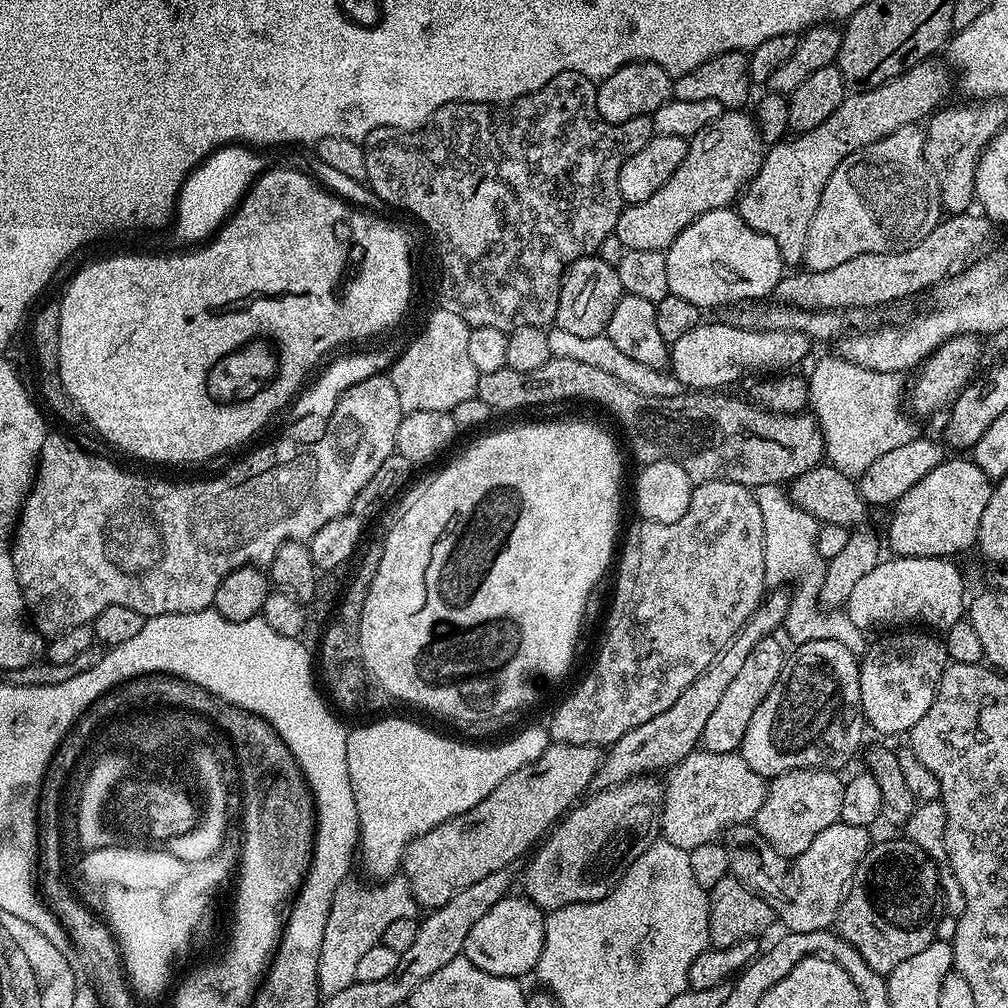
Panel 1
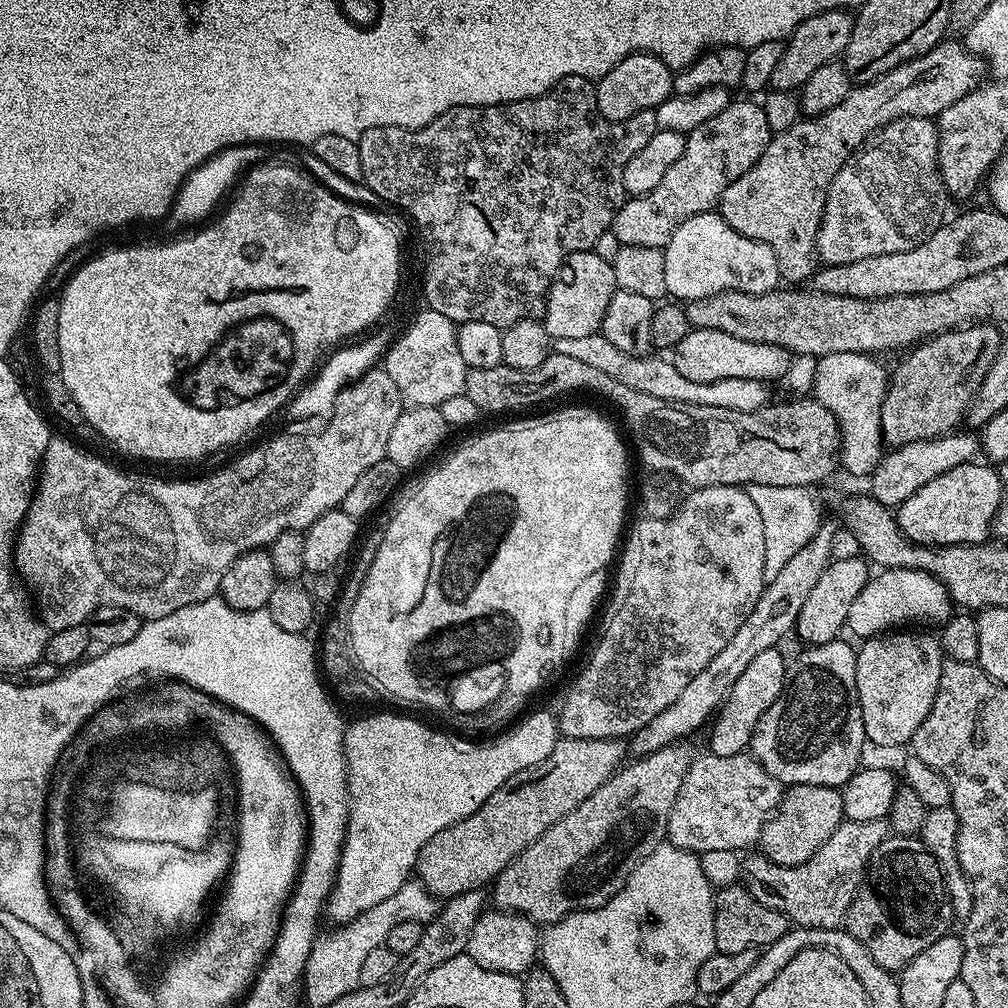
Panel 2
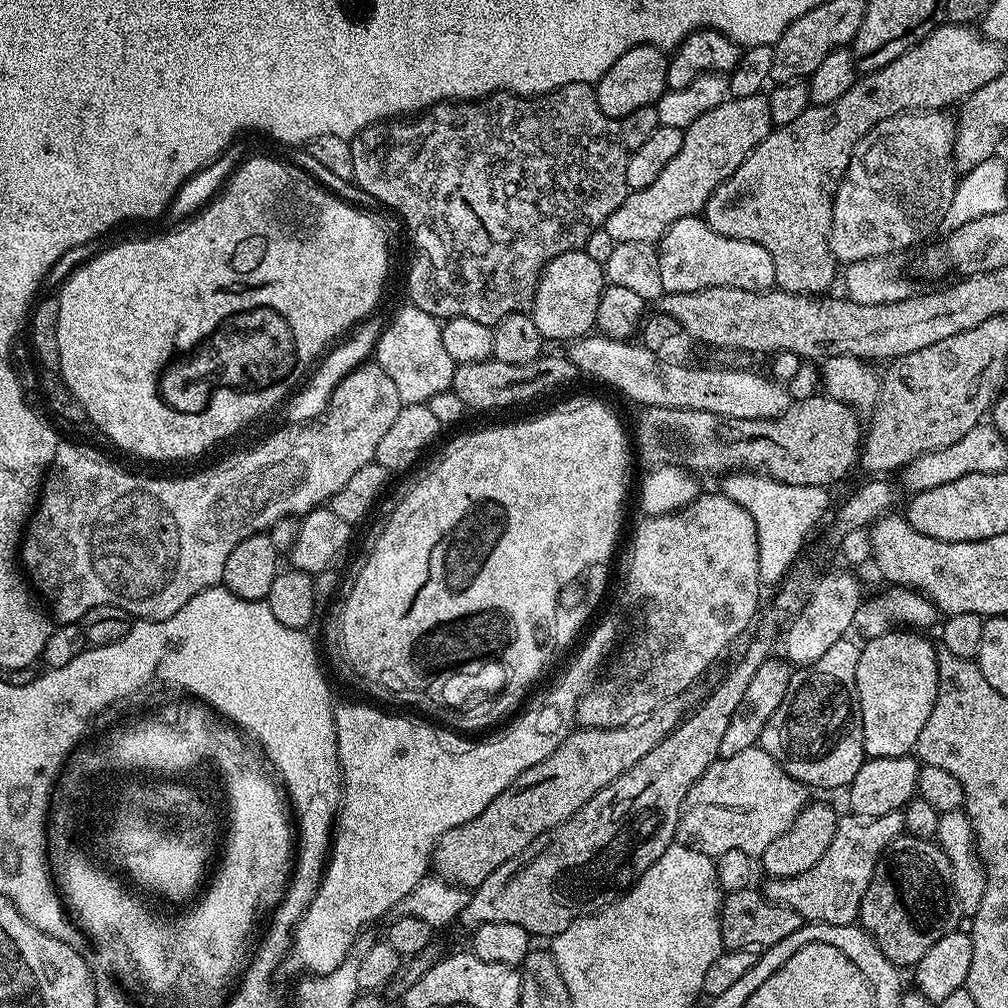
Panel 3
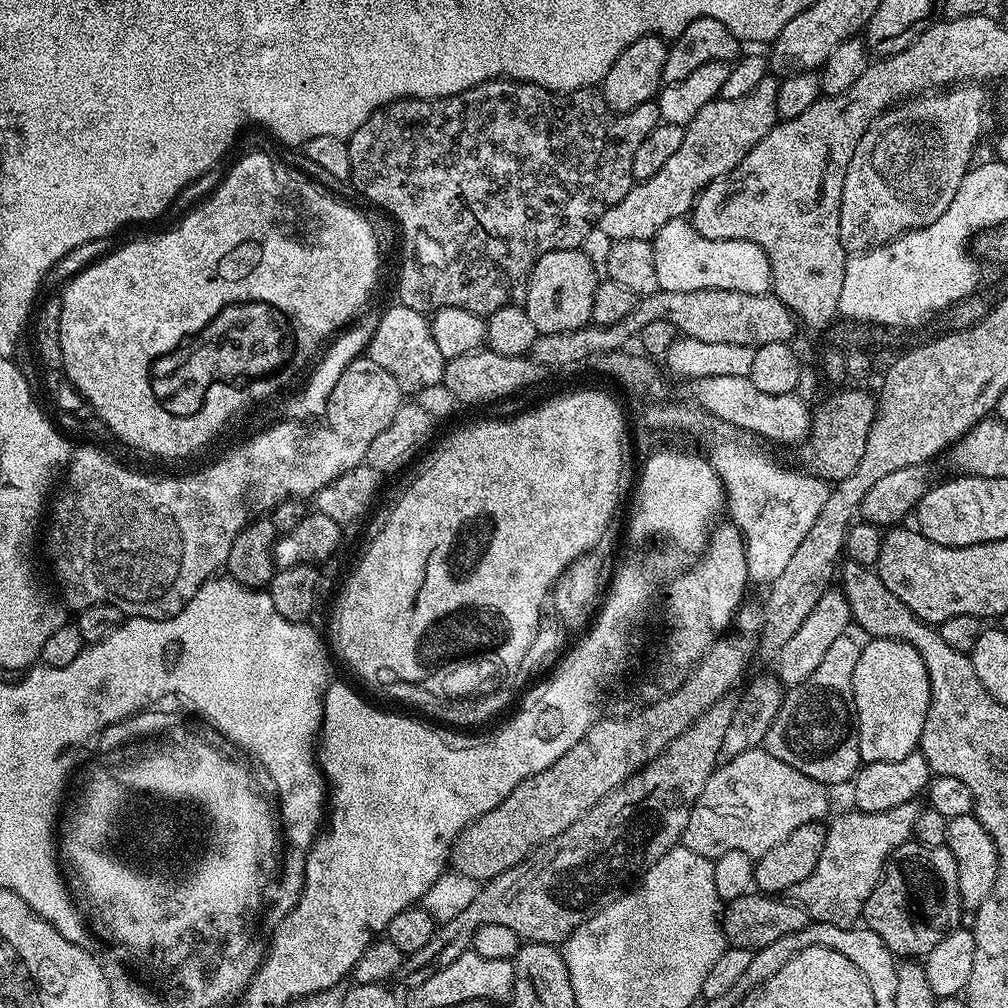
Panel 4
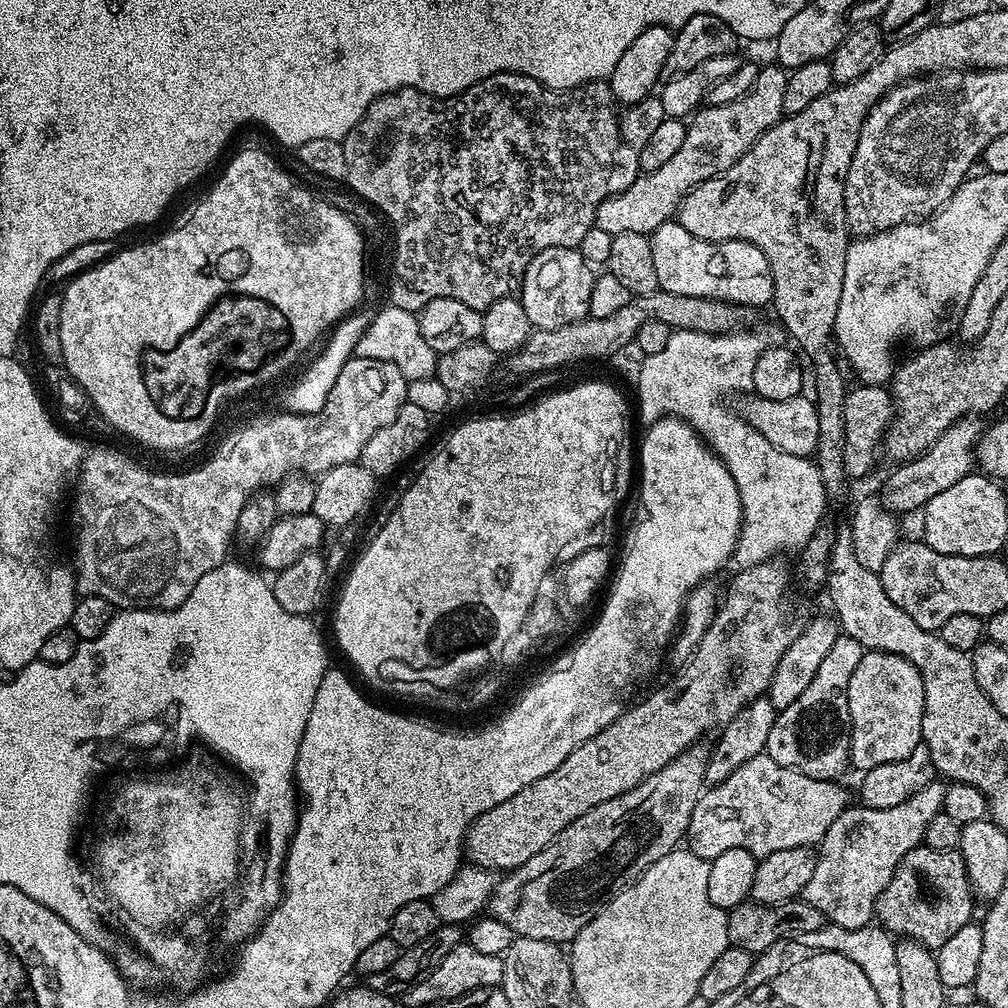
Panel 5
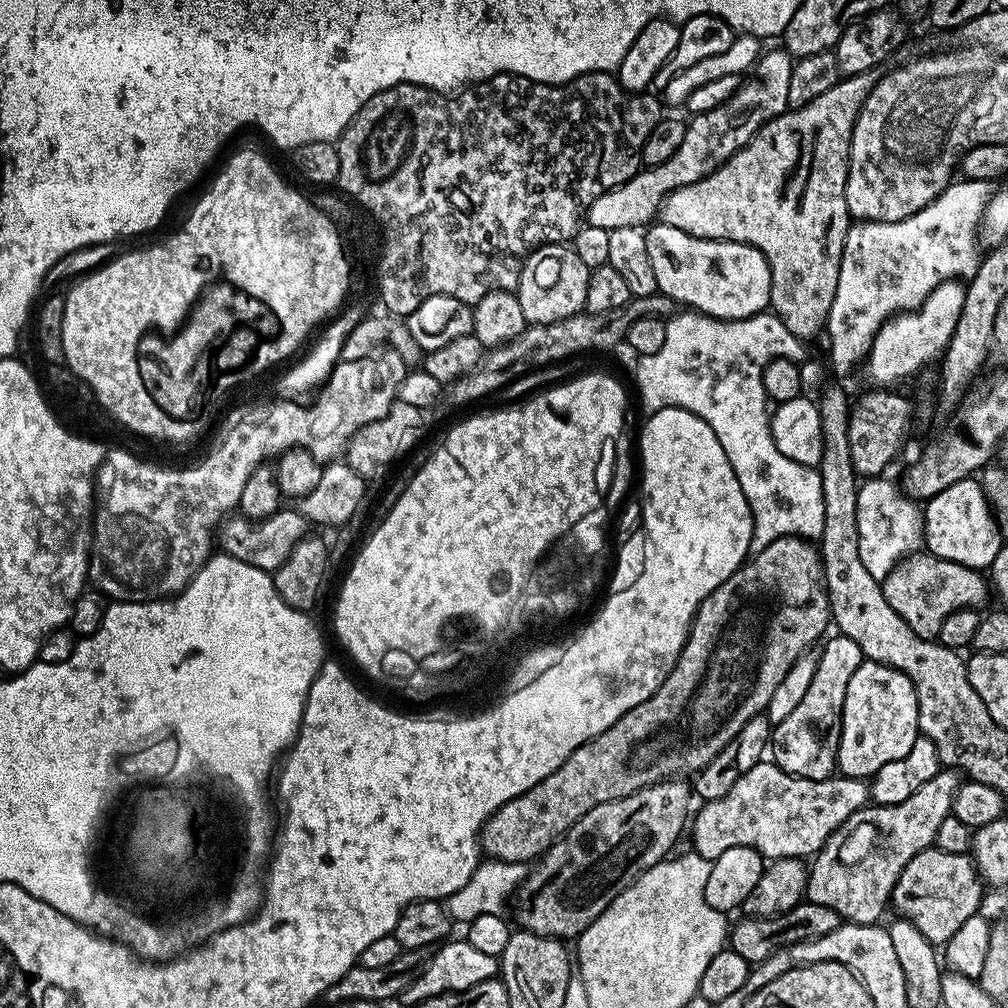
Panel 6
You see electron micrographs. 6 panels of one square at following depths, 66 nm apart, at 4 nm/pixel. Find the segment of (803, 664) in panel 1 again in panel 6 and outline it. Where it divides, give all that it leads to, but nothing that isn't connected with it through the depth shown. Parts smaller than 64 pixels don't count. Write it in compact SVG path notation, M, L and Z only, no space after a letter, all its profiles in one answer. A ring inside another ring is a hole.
M832 635L823 641L824 649L819 649L820 661L814 670L814 678L810 681L810 690L806 690L802 702L794 706L791 714L786 714L782 722L774 725L770 741L771 759L783 772L811 780L829 779L837 771L836 755L840 741L842 710L846 702L846 686L850 686L854 670L858 670L860 663L865 660L854 638Z

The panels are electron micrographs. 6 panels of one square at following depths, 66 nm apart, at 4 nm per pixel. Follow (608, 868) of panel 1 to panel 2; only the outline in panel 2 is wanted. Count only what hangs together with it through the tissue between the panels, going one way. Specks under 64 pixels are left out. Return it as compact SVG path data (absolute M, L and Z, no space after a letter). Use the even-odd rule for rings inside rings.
M688 742L656 749L625 763L566 818L558 818L526 850L497 874L490 900L502 912L529 916L538 926L558 922L571 912L602 906L626 886L628 876L659 844L665 843L674 798L694 759Z

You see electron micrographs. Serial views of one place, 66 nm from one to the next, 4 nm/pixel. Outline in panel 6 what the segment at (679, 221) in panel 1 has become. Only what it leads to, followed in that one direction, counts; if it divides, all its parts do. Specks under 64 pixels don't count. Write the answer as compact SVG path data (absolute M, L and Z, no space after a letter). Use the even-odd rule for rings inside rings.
M777 46L773 52L765 51L757 60L755 68L751 69L750 75L741 83L735 98L706 114L692 116L687 121L688 129L686 138L682 138L682 146L678 146L678 150L674 150L666 162L641 167L626 182L598 194L598 198L590 202L586 223L602 226L602 230L607 232L622 230L622 226L644 228L651 225L659 217L662 202L674 190L690 186L719 170L738 149L744 148L756 137L760 127L789 111L793 63L794 58L783 47Z

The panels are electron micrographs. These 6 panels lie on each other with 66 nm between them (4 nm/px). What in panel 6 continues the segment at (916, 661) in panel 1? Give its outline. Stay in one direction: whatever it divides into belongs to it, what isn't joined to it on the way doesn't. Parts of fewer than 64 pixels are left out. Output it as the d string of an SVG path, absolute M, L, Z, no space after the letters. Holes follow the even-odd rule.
M863 660L846 686L836 766L841 776L871 778L886 762L906 758L920 737L916 684L883 660Z

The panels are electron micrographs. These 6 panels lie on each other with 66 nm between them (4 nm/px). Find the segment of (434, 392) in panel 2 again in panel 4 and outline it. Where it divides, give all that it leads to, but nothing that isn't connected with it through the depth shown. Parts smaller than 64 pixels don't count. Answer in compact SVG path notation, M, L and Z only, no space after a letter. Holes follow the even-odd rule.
M399 302L393 304L393 308L383 309L381 322L374 332L373 340L368 344L366 356L378 362L382 370L390 370L390 374L394 374L401 393L415 394L426 386L434 386L443 381L446 361L434 343L429 317Z

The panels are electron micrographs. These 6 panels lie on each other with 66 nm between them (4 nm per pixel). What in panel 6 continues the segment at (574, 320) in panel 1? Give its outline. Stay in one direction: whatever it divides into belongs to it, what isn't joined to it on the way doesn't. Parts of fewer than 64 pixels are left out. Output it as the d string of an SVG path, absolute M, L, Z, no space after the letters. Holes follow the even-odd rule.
M567 243L544 244L532 251L524 261L520 281L514 289L522 306L522 314L529 324L558 322L562 318L579 316L585 311L589 271L586 262L582 262L582 258L578 258L578 254L574 254Z

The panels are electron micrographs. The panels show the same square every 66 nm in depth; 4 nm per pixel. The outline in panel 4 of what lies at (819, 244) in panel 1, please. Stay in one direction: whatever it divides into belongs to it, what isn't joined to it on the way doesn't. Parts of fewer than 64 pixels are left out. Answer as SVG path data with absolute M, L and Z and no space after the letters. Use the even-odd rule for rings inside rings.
M969 82L909 98L889 108L862 134L846 170L840 203L840 241L849 253L869 252L904 232L930 226L930 222L938 222L946 214L946 206L954 202L954 194L973 163L972 151L988 124L992 108L994 112L993 101L988 101L984 88L987 87Z

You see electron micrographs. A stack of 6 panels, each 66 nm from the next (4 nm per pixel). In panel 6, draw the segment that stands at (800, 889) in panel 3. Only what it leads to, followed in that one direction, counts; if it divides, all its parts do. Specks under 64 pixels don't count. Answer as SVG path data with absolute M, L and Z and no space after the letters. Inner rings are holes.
M942 770L906 802L859 808L822 845L810 864L807 899L830 906L841 921L849 924L874 924L889 907L892 891L906 870L906 862L922 850L933 847L938 826L952 815L952 799L962 782L952 770Z

